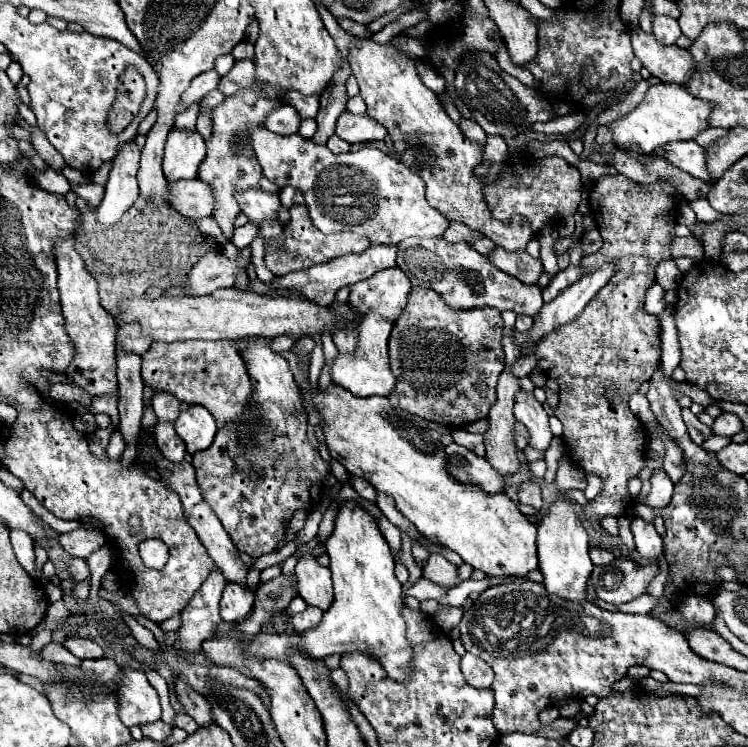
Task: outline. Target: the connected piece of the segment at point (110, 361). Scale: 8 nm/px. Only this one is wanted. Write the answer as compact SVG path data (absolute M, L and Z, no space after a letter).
M73 239L63 241L55 247L57 255L57 271L59 271L59 295L61 295L61 309L67 325L67 335L73 341L75 349L75 361L69 363L67 375L83 387L93 397L109 397L117 393L117 377L115 377L115 333L117 323L115 319L101 307L99 293L97 293L97 281L91 277L91 273L85 269L83 259L73 247Z

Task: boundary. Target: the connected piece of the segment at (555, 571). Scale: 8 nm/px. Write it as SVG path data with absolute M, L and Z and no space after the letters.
M563 499L551 503L547 515L541 519L537 527L537 553L539 569L545 577L545 589L563 599L581 601L585 593L585 583L593 571L593 563L589 559L589 535L583 529L577 507L571 501Z

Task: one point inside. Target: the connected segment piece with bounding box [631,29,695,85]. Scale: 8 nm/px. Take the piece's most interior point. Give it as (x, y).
(672, 64)

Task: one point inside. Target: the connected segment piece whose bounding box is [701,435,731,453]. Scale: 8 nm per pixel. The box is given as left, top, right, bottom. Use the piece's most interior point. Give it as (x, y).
(713, 443)

